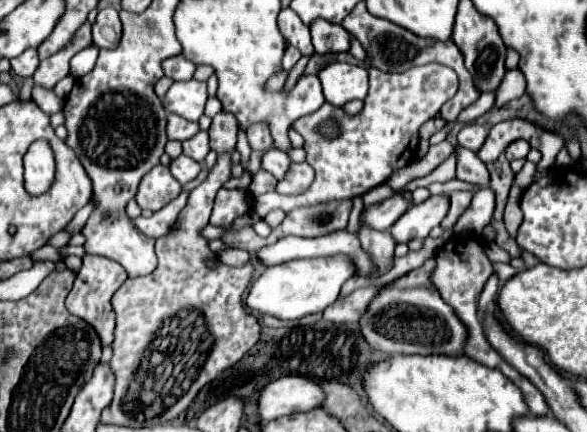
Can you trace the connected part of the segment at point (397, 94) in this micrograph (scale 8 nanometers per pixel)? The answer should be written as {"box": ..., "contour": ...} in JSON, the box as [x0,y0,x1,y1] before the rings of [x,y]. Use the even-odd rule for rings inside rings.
{"box":[254,64,458,218],"contour":[[[428,64],[412,68],[402,74],[370,68],[370,90],[364,100],[362,112],[350,116],[342,108],[326,102],[316,112],[302,116],[294,122],[296,132],[304,138],[306,162],[316,172],[312,186],[296,196],[276,192],[260,194],[254,198],[254,212],[264,218],[274,208],[290,212],[292,208],[304,204],[348,198],[348,180],[352,180],[352,198],[362,196],[368,190],[380,186],[390,178],[394,170],[410,164],[416,158],[418,128],[440,112],[442,104],[456,94],[456,88],[458,88],[456,72],[452,72],[452,68],[444,68],[442,64]],[[328,118],[334,118],[340,124],[342,134],[336,140],[324,140],[316,134],[316,128]]]}

